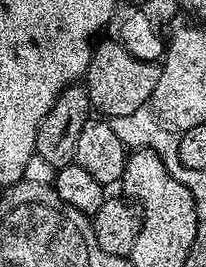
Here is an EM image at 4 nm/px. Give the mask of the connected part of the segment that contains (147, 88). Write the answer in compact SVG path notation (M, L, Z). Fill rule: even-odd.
M111 40L102 42L92 51L92 59L86 75L86 89L91 109L108 120L130 116L151 103L154 87L158 85L159 65L138 60L138 56L130 56L130 52L122 48L122 44Z

